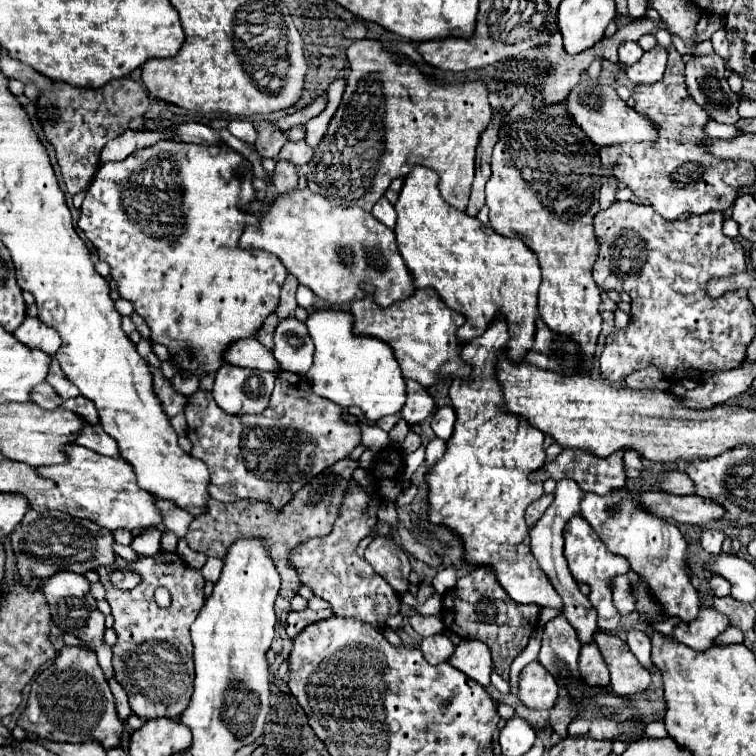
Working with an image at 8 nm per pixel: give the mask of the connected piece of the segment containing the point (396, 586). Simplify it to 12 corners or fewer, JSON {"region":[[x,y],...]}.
{"region":[[374,537],[364,557],[396,593],[410,561],[392,539]]}

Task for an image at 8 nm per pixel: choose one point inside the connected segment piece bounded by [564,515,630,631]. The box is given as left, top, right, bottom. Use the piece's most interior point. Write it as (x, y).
(590, 562)

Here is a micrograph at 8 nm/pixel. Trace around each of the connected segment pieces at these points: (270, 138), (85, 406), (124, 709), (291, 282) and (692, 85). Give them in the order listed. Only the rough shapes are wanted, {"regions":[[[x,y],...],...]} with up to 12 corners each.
{"regions":[[[250,117],[260,157],[278,157],[286,141],[264,117]],[[82,395],[66,399],[62,407],[82,417],[92,425],[100,421],[90,399]],[[110,679],[110,689],[116,697],[118,717],[124,721],[130,715],[128,693],[122,685]],[[288,275],[282,285],[278,319],[286,319],[298,307],[296,277]],[[714,53],[686,63],[688,95],[710,119],[734,125],[738,95]]]}

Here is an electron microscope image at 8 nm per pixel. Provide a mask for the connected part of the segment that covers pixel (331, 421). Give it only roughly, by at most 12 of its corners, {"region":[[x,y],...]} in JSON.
{"region":[[278,373],[262,413],[188,397],[190,455],[224,503],[276,505],[360,443],[340,405]]}

